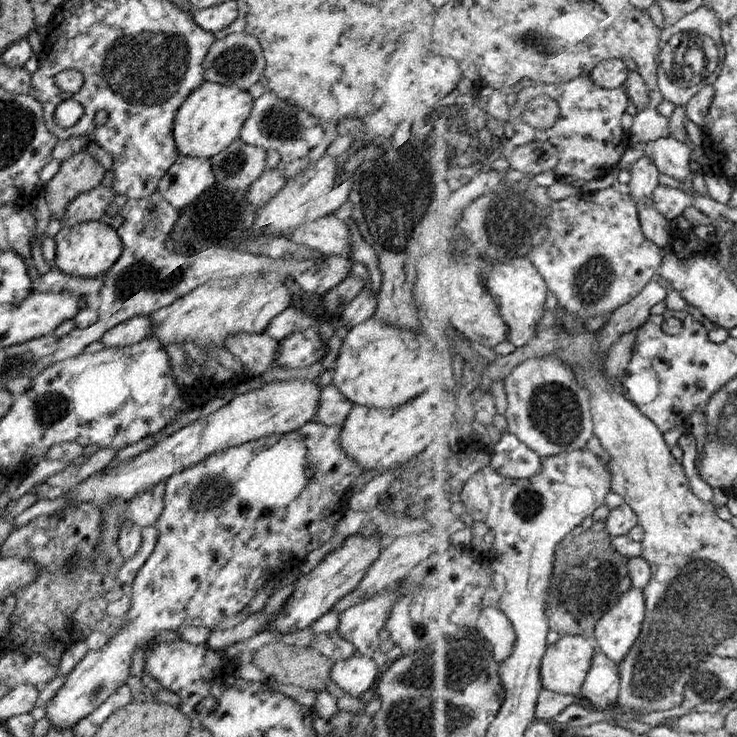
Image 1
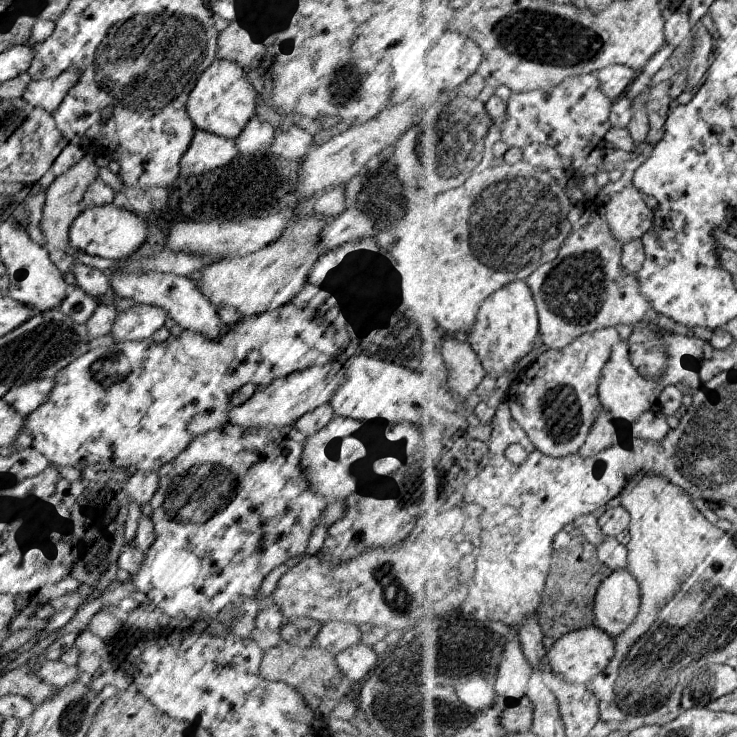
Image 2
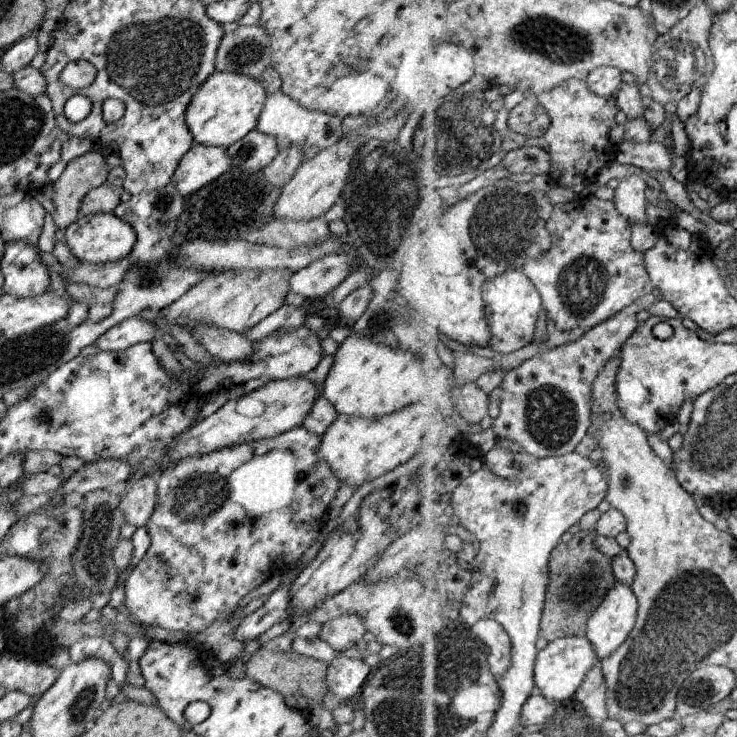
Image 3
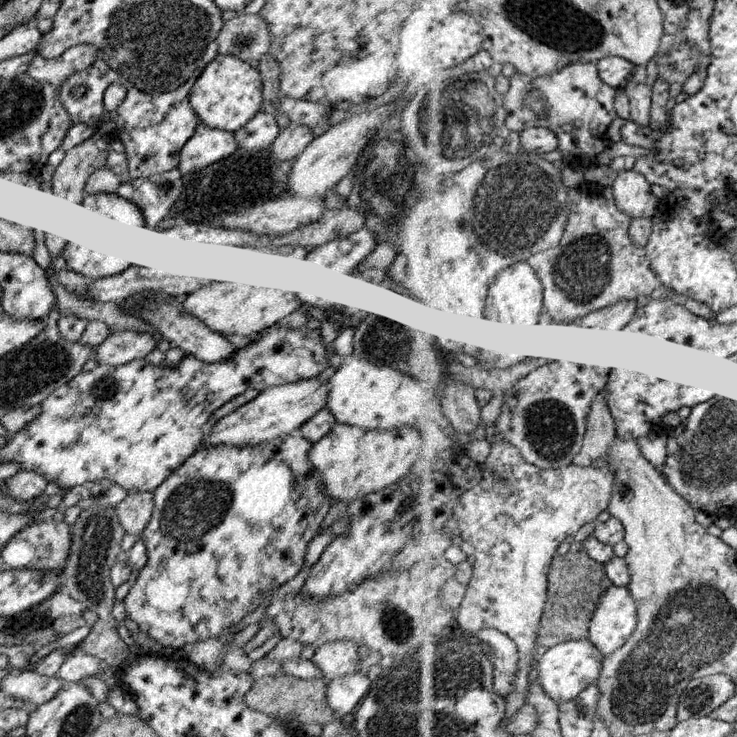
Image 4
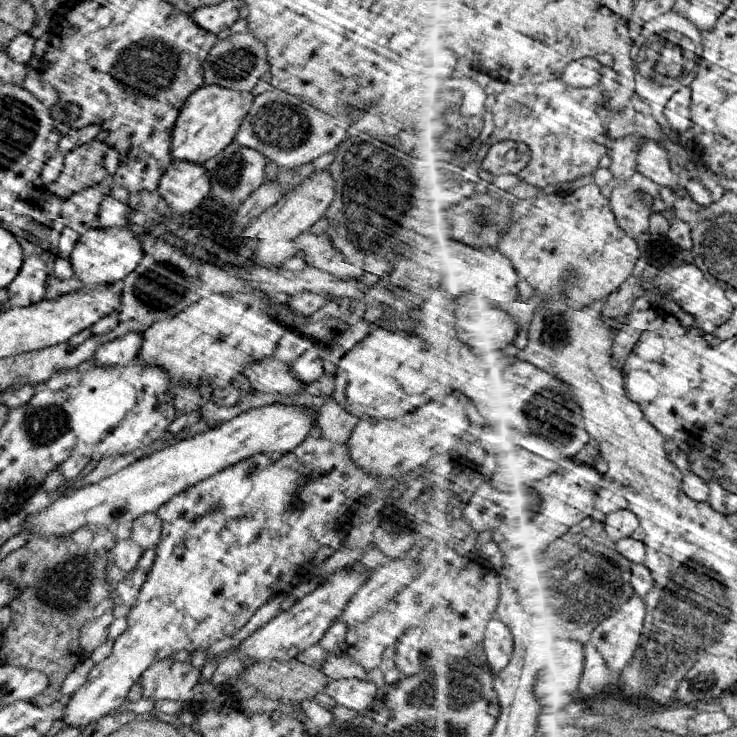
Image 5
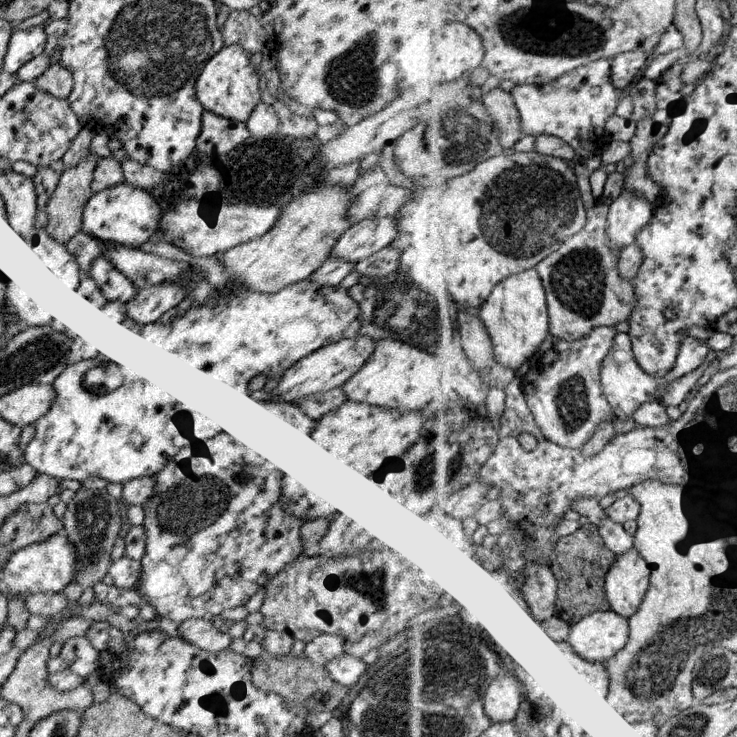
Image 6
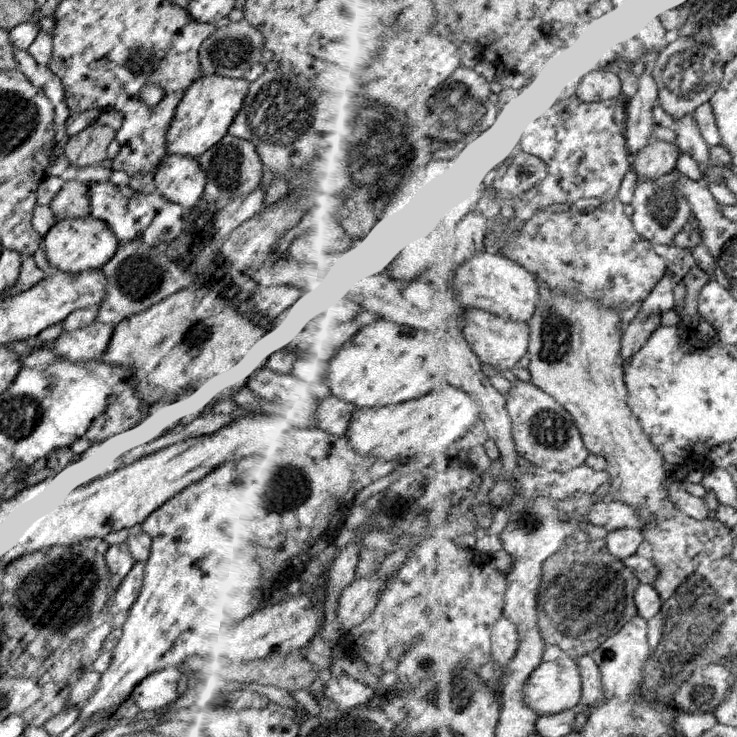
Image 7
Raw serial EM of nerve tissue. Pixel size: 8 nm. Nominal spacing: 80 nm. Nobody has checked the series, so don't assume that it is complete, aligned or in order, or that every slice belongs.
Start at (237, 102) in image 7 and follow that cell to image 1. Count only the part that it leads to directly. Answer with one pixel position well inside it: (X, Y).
(210, 120)

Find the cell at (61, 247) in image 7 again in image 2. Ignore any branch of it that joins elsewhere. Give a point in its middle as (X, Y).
(107, 233)

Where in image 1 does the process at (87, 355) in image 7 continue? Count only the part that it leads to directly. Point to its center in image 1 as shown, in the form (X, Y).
(129, 332)

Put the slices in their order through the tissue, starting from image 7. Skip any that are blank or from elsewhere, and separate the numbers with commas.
7, 5, 1, 3, 4, 2, 6

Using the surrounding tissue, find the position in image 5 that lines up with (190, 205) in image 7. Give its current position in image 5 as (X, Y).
(191, 215)

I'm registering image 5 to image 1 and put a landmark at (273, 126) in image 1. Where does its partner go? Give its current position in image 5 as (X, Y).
(274, 125)

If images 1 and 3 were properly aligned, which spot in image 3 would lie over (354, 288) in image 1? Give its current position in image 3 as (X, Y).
(343, 295)

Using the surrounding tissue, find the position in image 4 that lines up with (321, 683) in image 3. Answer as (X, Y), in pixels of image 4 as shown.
(315, 709)

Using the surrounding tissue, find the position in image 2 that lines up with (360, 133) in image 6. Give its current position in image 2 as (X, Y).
(355, 140)

